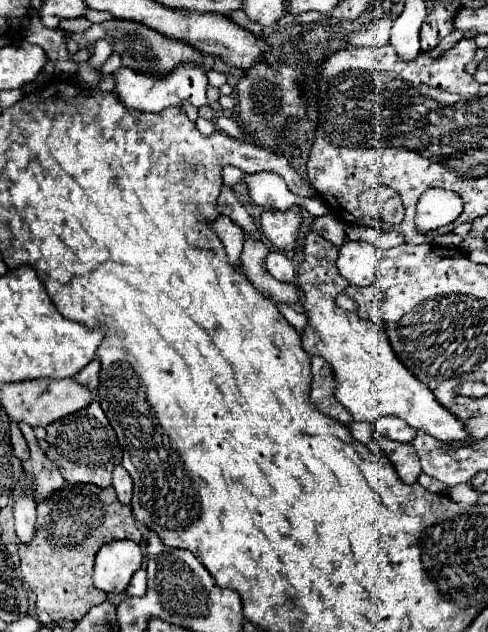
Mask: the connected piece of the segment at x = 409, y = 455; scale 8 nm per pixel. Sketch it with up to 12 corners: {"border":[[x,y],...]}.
{"border":[[372,440],[394,464],[402,482],[422,474],[412,444]]}

